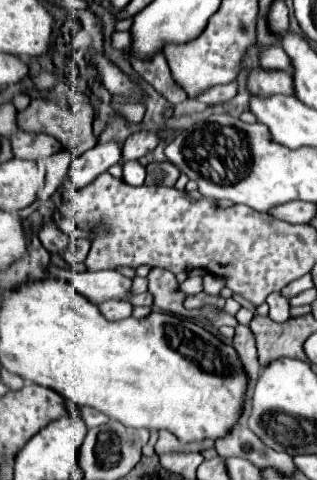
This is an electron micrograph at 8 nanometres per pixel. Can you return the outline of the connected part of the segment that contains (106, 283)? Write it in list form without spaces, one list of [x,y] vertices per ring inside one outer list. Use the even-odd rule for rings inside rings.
[[[48,267],[48,273],[60,279],[70,281],[86,299],[92,303],[104,303],[108,299],[122,299],[136,305],[154,305],[154,297],[150,291],[146,293],[132,293],[132,279],[120,275],[118,271],[104,269],[104,271],[86,271],[86,273],[76,273],[70,269],[60,269],[60,267]]]

